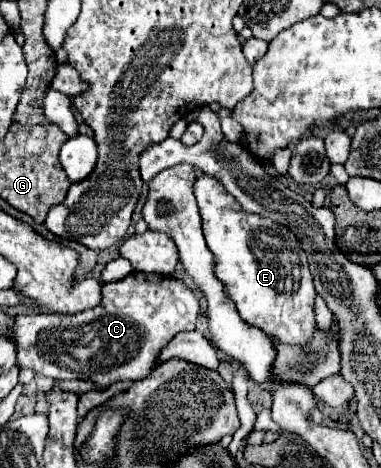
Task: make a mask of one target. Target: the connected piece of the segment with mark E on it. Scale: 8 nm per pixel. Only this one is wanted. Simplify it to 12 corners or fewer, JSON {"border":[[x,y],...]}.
{"border":[[196,178],[214,274],[240,318],[286,344],[316,330],[292,230]]}

